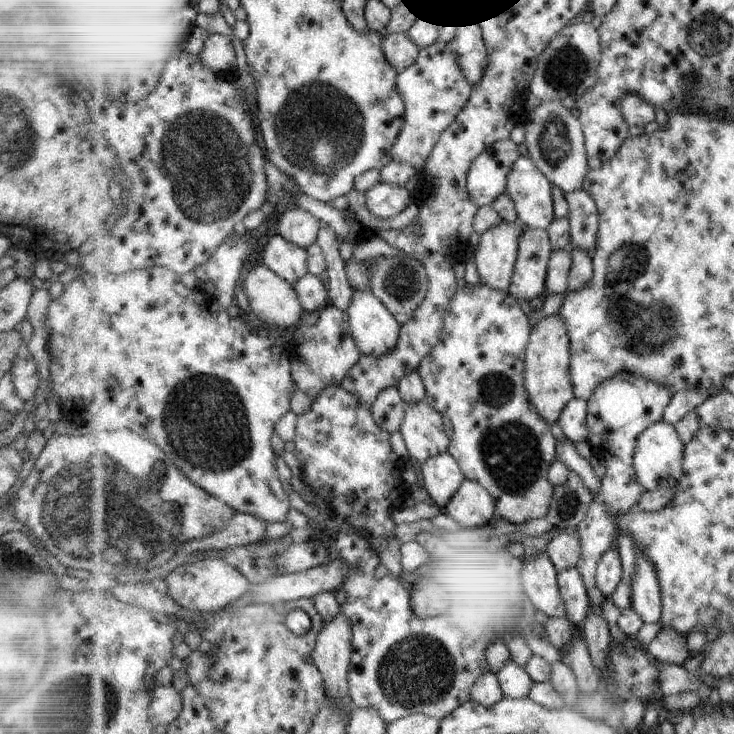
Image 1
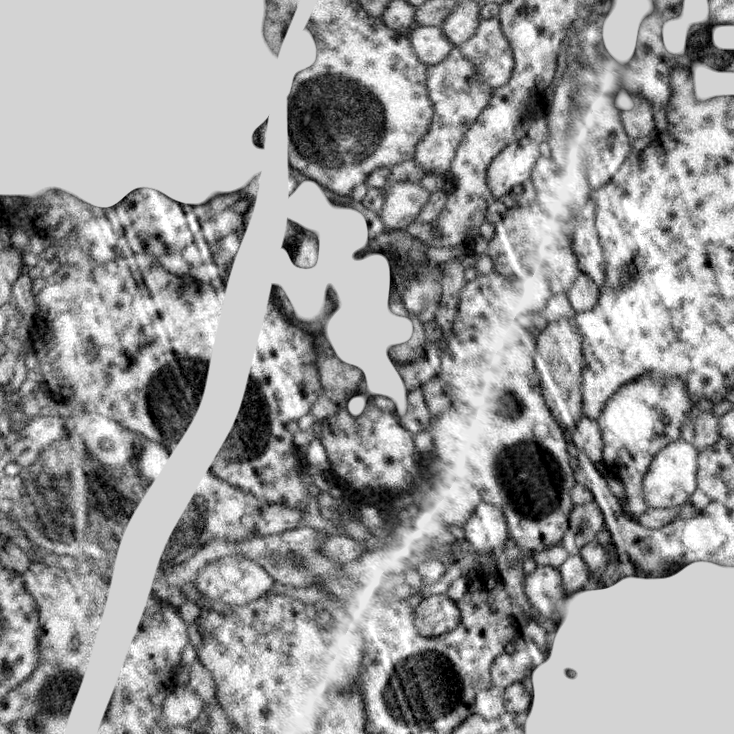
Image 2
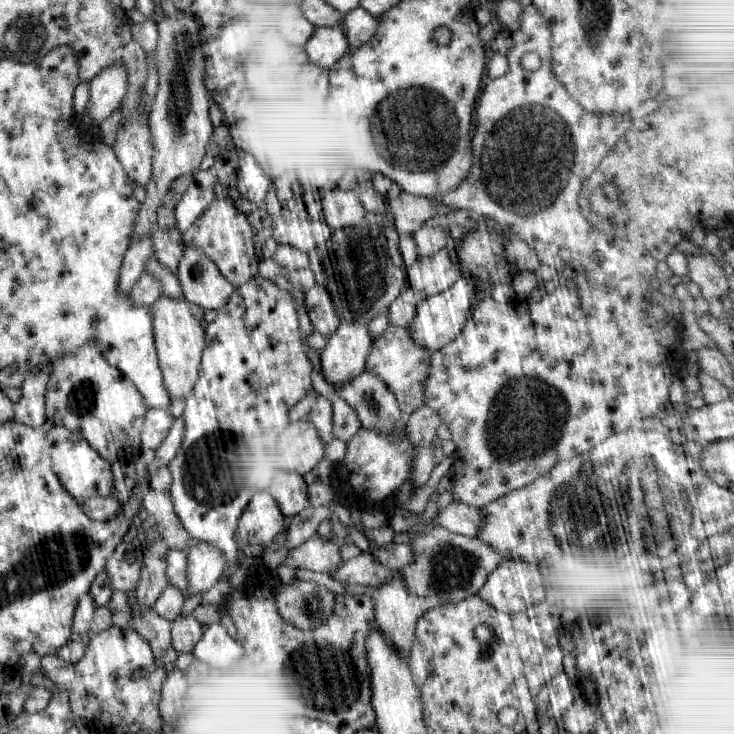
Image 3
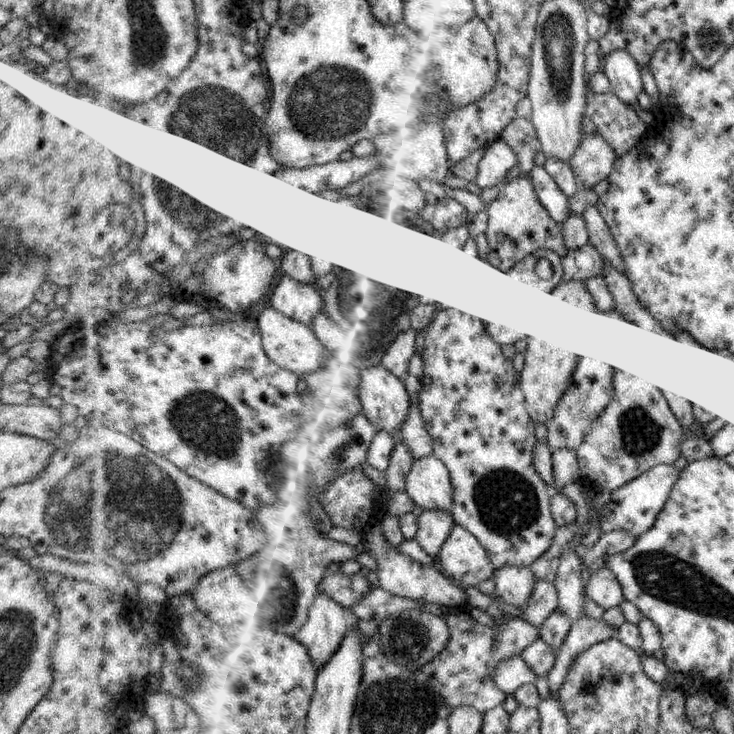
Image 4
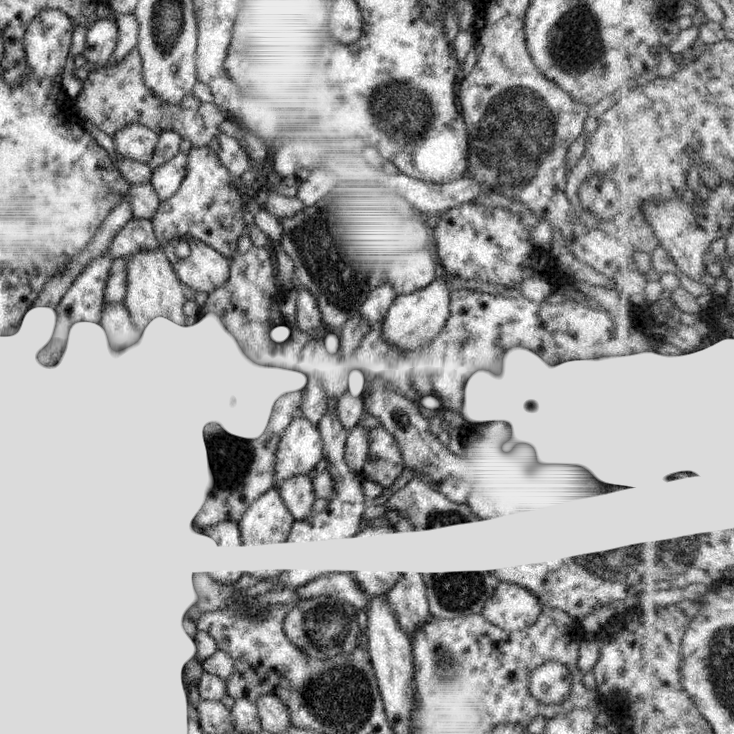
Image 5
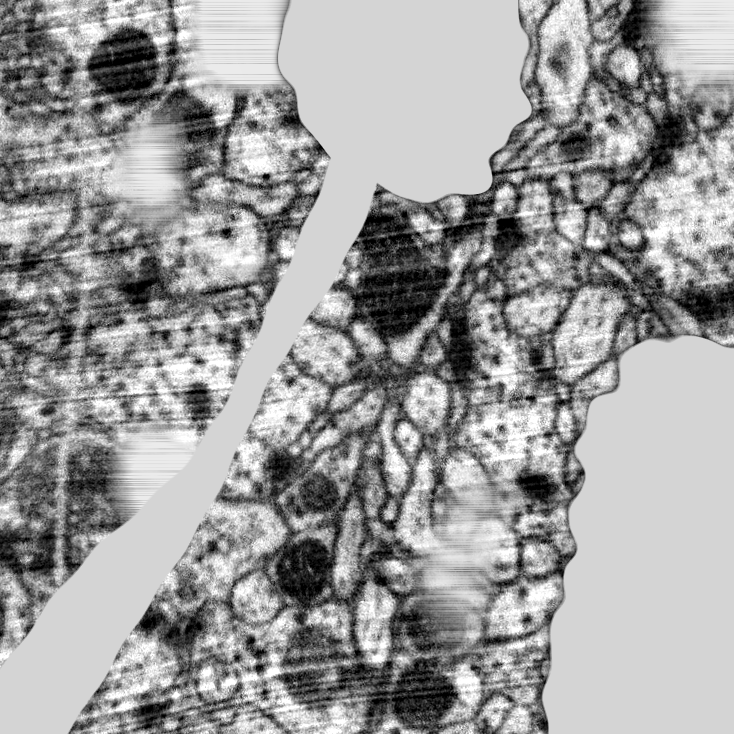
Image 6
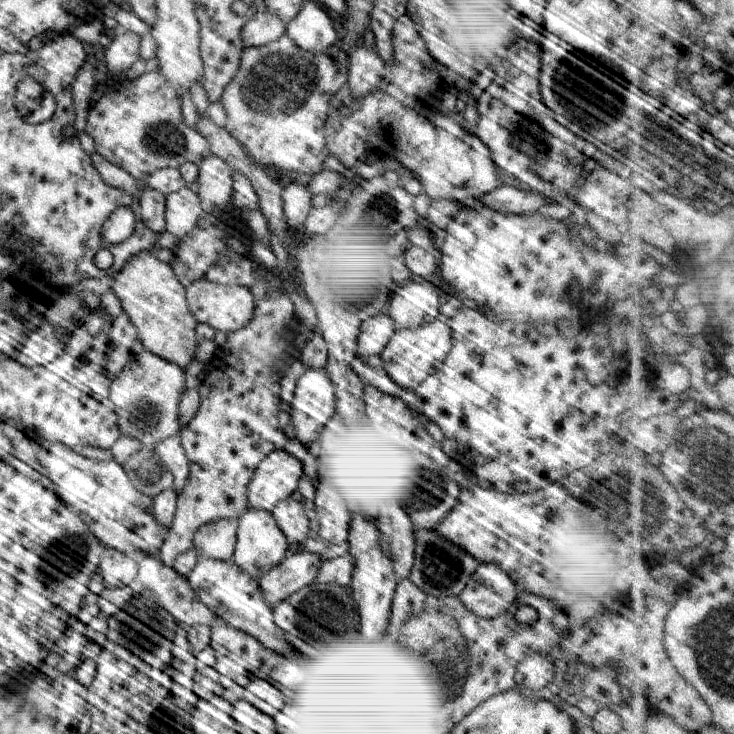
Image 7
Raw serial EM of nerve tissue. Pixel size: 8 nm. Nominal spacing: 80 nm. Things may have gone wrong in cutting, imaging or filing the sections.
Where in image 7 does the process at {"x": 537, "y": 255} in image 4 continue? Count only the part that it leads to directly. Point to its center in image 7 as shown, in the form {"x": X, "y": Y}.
{"x": 226, "y": 308}

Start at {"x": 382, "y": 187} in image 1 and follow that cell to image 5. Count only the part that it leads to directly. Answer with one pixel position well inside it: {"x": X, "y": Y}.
{"x": 320, "y": 182}

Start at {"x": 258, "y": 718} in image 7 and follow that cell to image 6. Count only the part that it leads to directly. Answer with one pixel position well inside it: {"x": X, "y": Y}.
{"x": 516, "y": 729}

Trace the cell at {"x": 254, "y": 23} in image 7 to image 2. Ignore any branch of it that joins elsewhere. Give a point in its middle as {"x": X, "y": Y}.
{"x": 462, "y": 24}

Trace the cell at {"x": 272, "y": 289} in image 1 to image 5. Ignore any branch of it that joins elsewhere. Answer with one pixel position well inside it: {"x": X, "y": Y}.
{"x": 412, "y": 320}

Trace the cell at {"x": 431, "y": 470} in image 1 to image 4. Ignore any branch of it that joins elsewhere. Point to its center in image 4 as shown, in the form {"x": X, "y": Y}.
{"x": 434, "y": 527}

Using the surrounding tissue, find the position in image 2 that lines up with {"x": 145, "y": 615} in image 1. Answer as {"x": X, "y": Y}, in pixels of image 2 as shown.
{"x": 167, "y": 610}

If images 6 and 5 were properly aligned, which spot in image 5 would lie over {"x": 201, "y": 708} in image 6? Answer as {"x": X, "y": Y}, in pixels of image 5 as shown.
{"x": 567, "y": 711}

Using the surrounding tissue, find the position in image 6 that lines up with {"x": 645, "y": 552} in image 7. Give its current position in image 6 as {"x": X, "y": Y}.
{"x": 50, "y": 528}

